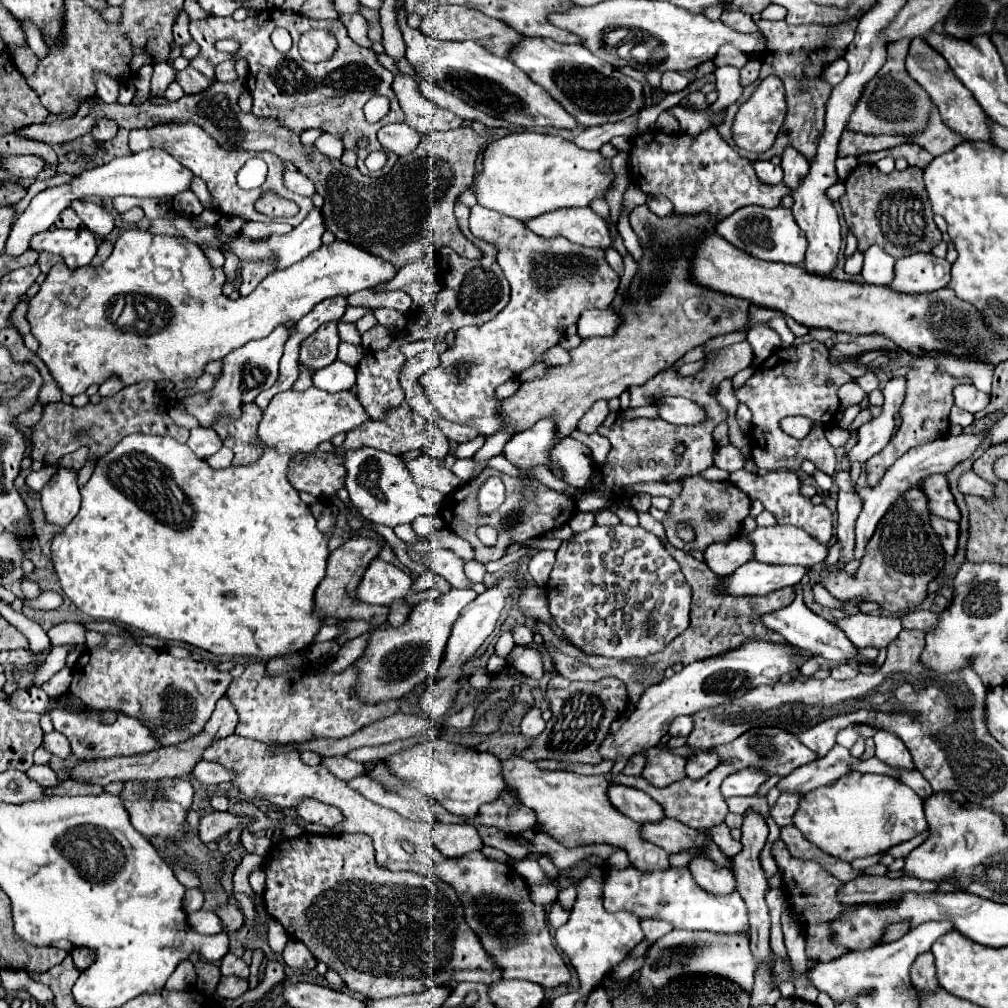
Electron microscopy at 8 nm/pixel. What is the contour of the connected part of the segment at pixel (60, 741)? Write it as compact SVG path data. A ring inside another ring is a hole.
M50 732L44 736L44 748L50 750L58 758L70 758L72 750L68 746L68 740L60 732Z

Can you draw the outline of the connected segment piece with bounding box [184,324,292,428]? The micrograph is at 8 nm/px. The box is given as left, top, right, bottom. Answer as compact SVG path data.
M292 324L276 326L270 336L260 338L260 340L250 340L248 344L232 350L232 354L228 354L224 358L224 370L218 376L216 386L212 390L208 390L208 392L192 392L190 396L184 398L186 410L200 420L202 428L210 428L218 414L228 414L228 416L234 416L234 418L240 416L240 406L244 402L254 402L254 398L262 390L270 388L276 382L276 378L278 378L278 362L282 358L284 344L286 344L286 340L290 336L288 334L290 326Z

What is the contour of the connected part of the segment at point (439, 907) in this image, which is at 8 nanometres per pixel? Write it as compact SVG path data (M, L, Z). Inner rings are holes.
M300 834L298 838L290 838L290 840L282 840L282 842L274 844L272 866L266 868L264 908L276 922L282 924L282 928L286 930L286 934L290 938L304 942L318 962L324 962L330 970L338 972L342 976L344 984L352 992L358 992L358 994L366 996L368 1000L384 1000L384 998L402 996L402 994L416 994L416 992L424 992L428 988L444 986L444 984L454 982L454 980L456 982L464 982L464 980L466 982L484 982L484 984L494 984L500 980L500 970L496 970L496 966L492 966L492 960L488 960L488 956L484 954L480 940L468 928L456 892L448 884L440 882L438 878L426 878L426 876L416 874L416 872L392 872L392 870L380 868L374 860L372 840L366 834L334 834L334 836Z

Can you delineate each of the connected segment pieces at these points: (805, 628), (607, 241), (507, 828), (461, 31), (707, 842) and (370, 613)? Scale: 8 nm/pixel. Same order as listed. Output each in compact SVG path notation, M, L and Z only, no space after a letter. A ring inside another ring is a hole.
M802 590L796 592L796 600L794 600L790 606L780 608L780 610L776 610L776 612L772 612L772 614L766 614L766 616L764 616L764 624L766 624L770 630L782 634L782 636L784 636L790 644L794 644L796 648L802 648L802 650L808 650L808 652L812 652L812 654L816 654L816 656L822 656L822 658L826 658L828 662L834 662L834 664L838 664L838 662L852 662L852 664L876 666L874 660L866 660L866 658L862 658L862 656L858 654L858 648L846 638L846 634L844 634L838 626L834 626L834 624L828 622L826 618L814 614L814 612L804 604Z
M592 208L556 210L552 214L544 214L544 218L534 218L532 222L526 222L526 226L544 238L564 236L570 242L588 248L612 246L608 222Z
M504 792L502 798L498 798L494 804L482 806L480 818L472 818L472 820L468 820L468 824L494 826L494 828L500 828L512 836L520 834L522 830L534 828L536 814L526 806L520 806L514 810L514 804L516 804L516 800L508 792Z
M442 6L442 8L438 8L430 18L426 18L422 22L422 32L428 34L428 38L434 40L434 42L474 40L480 46L484 46L486 50L490 50L492 54L500 56L500 58L508 58L508 54L524 40L522 34L518 34L516 30L506 26L504 22L492 20L492 18L480 14L478 10L468 10L464 6Z
M666 818L664 822L642 824L642 836L648 842L664 848L668 854L692 852L692 856L708 858L714 864L732 870L730 856L726 856L704 832L698 832L686 824L680 824L678 820Z
M352 536L346 544L342 544L338 550L334 550L328 560L326 576L316 588L316 610L314 612L322 618L352 618L352 620L362 618L362 620L370 620L370 622L376 622L376 618L378 618L378 626L382 626L388 620L390 608L370 606L370 604L358 600L358 596L356 596L356 588L360 584L362 574L366 572L370 562L380 554L380 550L382 550L382 544L368 536Z

